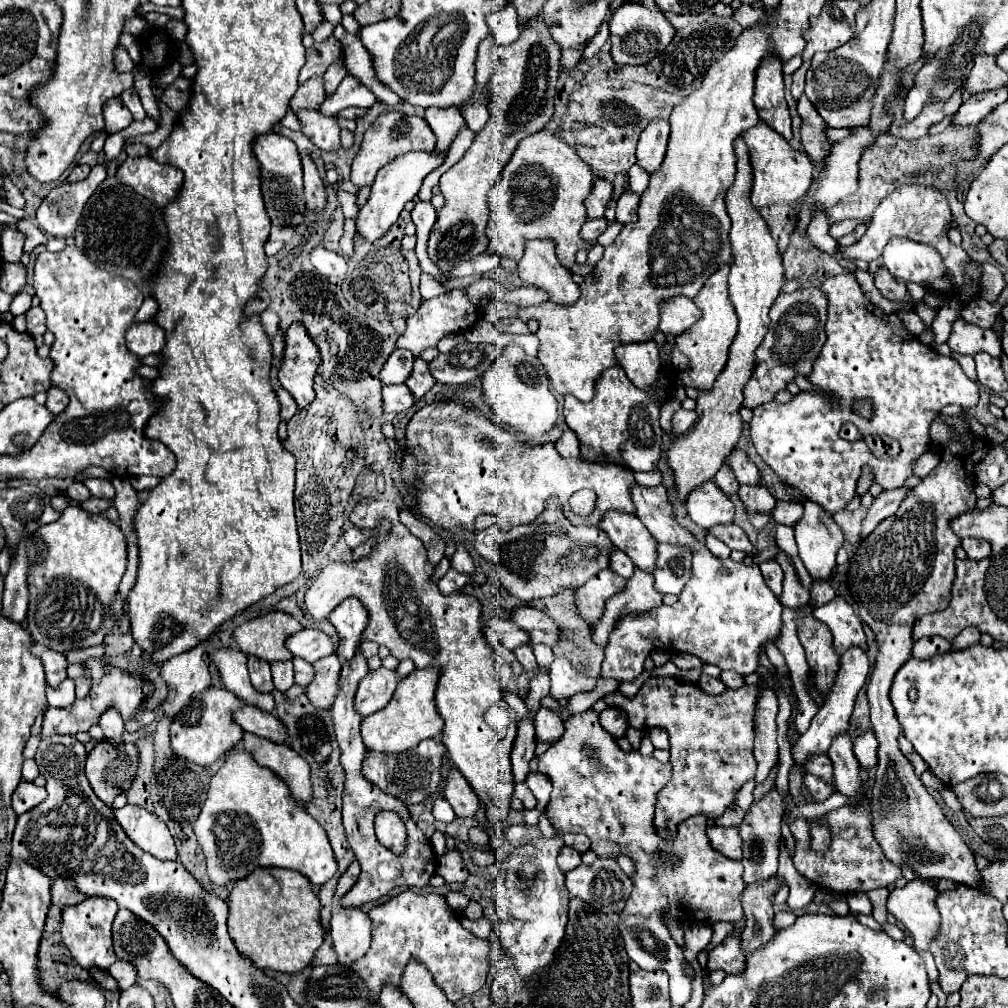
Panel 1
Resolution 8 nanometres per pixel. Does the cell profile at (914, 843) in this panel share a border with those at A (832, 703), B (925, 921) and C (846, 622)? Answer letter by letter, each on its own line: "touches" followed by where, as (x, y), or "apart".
A: touches (869, 676)
B: touches (927, 878)
C: touches (856, 612)

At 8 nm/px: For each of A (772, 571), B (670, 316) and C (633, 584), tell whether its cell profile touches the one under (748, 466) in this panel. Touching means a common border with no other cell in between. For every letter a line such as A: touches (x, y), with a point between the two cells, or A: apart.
A: apart
B: apart
C: apart

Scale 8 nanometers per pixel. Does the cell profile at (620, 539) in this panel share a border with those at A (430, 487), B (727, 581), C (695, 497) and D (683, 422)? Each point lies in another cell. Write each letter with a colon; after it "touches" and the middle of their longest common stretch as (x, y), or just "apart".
A: touches (616, 510)
B: touches (645, 527)
C: apart
D: apart

